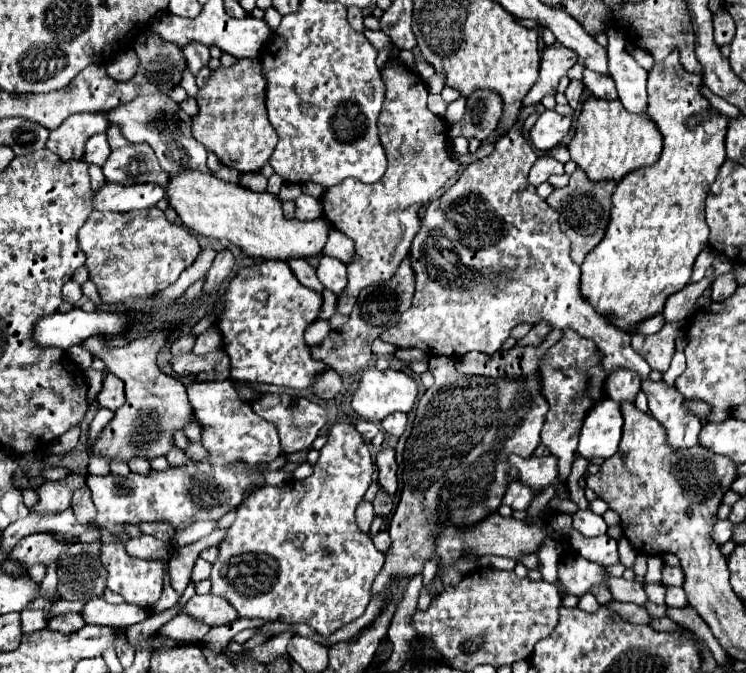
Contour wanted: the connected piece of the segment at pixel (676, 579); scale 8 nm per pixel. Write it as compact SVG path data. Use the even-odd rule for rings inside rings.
M665 566L663 568L663 584L665 586L683 586L683 570L681 568L671 568Z

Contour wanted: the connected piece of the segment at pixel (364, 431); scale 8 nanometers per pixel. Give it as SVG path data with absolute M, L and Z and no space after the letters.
M357 420L357 422L355 422L355 428L357 428L357 432L363 436L363 440L365 440L365 442L373 440L373 438L375 438L375 434L379 432L377 424L367 422L367 420Z

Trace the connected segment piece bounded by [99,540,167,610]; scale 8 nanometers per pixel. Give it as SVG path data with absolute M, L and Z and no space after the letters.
M117 540L117 542L109 542L109 544L103 544L101 550L101 562L103 566L107 568L107 586L121 594L125 598L125 602L129 604L137 604L145 610L149 610L161 596L161 590L163 590L163 576L167 574L167 562L161 562L161 560L137 560L137 558L131 558L125 548L123 548L123 540Z

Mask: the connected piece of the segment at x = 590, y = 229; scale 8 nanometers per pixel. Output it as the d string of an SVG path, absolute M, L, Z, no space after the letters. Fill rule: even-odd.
M575 170L569 184L565 188L557 188L551 192L547 202L559 210L561 230L571 238L571 258L575 264L581 264L585 256L599 244L605 236L609 224L609 210L611 210L611 194L617 182L587 182L583 178L583 170Z

